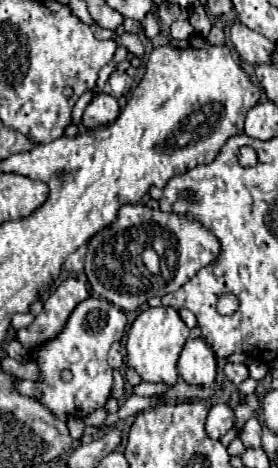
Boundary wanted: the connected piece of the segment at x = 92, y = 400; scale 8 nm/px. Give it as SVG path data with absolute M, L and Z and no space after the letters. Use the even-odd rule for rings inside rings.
M88 297L72 311L62 333L32 353L42 371L42 381L38 383L38 389L42 391L40 401L56 417L60 417L62 421L66 421L68 415L86 417L94 409L106 405L112 389L112 369L106 357L110 345L122 339L124 329L126 315L122 309L116 309L116 305L112 305L106 299ZM64 369L72 373L70 381L60 379L60 371Z

